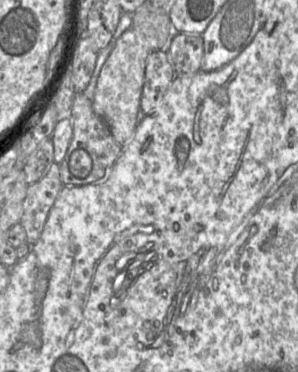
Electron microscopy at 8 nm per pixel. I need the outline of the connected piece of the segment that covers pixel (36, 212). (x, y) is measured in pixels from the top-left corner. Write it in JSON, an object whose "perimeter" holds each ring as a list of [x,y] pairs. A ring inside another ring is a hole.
{"perimeter":[[[55,162],[40,180],[28,185],[20,224],[26,232],[29,245],[39,239],[62,187],[60,164]]]}

